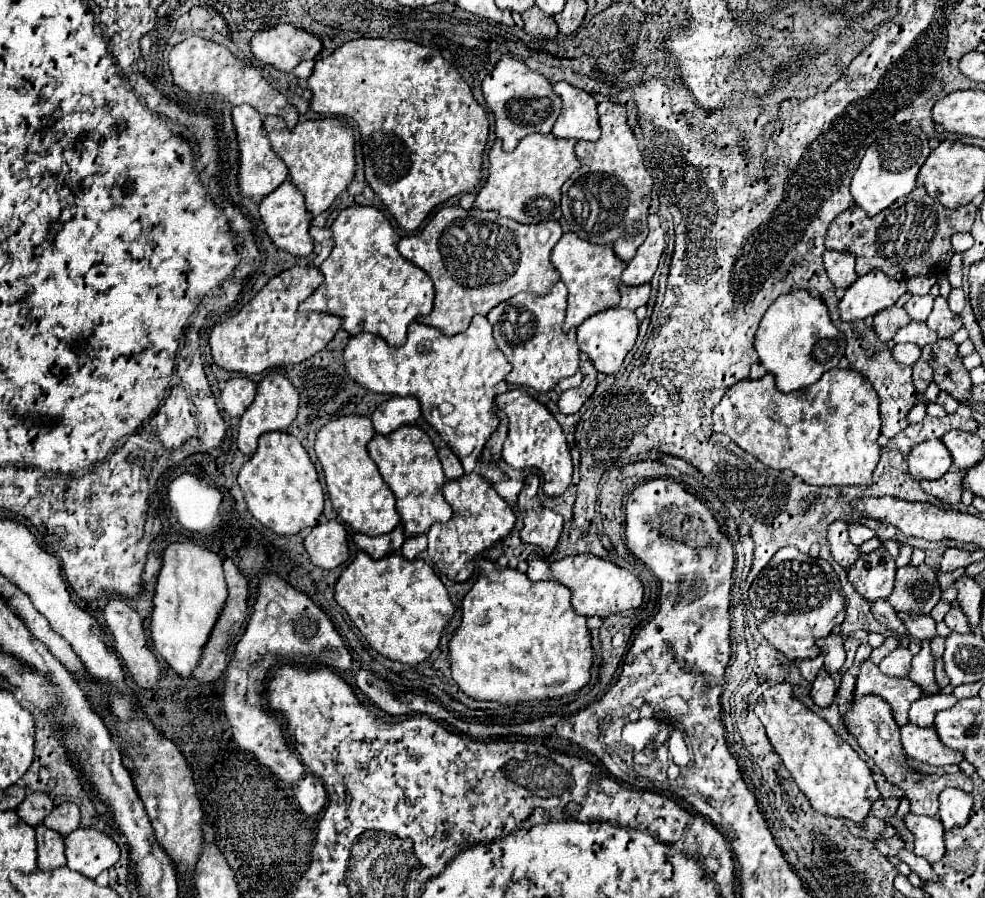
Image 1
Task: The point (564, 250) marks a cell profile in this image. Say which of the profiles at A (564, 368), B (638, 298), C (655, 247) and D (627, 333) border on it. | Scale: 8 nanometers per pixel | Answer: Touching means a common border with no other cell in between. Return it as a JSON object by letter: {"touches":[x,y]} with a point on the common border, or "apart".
{"A":{"touches":[565,302]},"B":{"touches":[619,294]},"C":{"touches":[621,272]},"D":{"touches":[597,312]}}

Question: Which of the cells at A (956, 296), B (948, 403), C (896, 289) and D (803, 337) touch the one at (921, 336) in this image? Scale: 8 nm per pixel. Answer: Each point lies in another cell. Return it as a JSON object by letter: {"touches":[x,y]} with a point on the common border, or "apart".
{"A":"apart","B":"apart","C":"apart","D":"apart"}

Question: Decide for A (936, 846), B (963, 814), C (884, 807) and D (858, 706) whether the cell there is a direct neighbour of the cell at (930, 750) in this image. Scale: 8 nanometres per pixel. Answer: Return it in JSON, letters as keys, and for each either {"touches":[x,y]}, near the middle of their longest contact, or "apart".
{"A":"apart","B":"apart","C":"apart","D":{"touches":[901,743]}}

